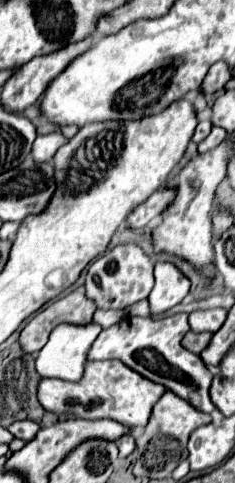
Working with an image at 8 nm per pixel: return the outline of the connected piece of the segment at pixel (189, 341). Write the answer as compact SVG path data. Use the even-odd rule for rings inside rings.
M189 332L189 334L185 334L185 338L181 340L181 346L183 346L185 350L193 352L193 354L201 354L201 352L207 348L209 340L211 340L211 334L193 334L193 332Z

